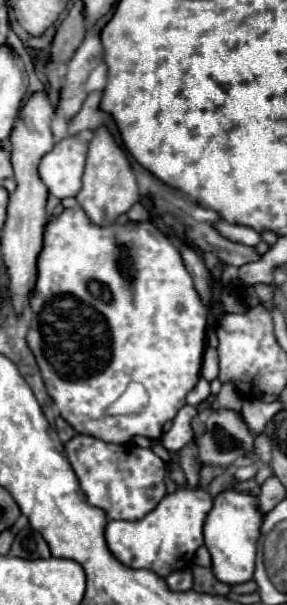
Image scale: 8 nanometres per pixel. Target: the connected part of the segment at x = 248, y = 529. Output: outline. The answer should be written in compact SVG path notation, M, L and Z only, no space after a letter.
M226 489L214 497L214 507L204 521L204 545L212 555L212 571L218 581L236 585L252 579L256 569L256 543L260 537L262 521L264 511L260 509L256 495Z

